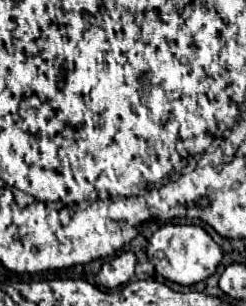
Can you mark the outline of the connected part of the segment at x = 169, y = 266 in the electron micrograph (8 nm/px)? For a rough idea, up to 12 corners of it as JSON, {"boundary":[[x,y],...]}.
{"boundary":[[165,224],[149,238],[159,276],[209,278],[223,252],[201,226]]}

